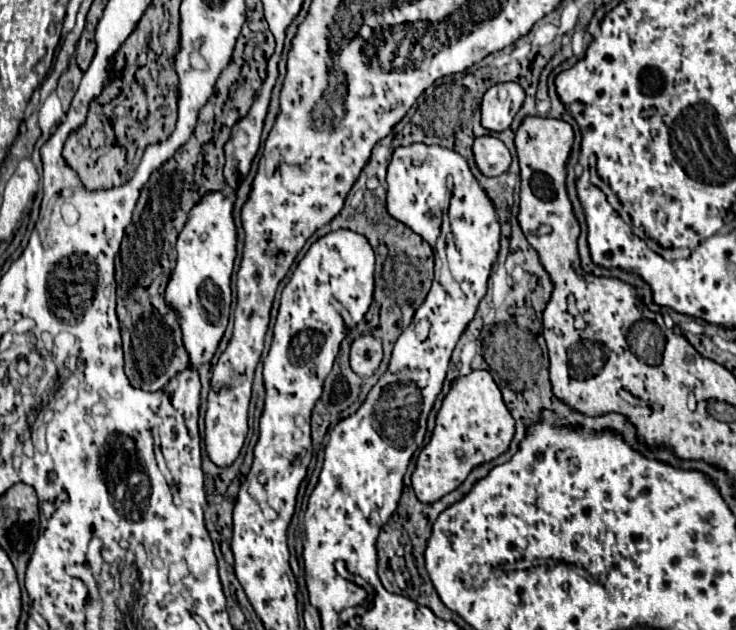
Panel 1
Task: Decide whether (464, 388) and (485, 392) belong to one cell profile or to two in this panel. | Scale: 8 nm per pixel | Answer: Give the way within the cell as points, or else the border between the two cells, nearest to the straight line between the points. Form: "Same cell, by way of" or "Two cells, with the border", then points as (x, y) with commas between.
Same cell, by way of (474, 390)

